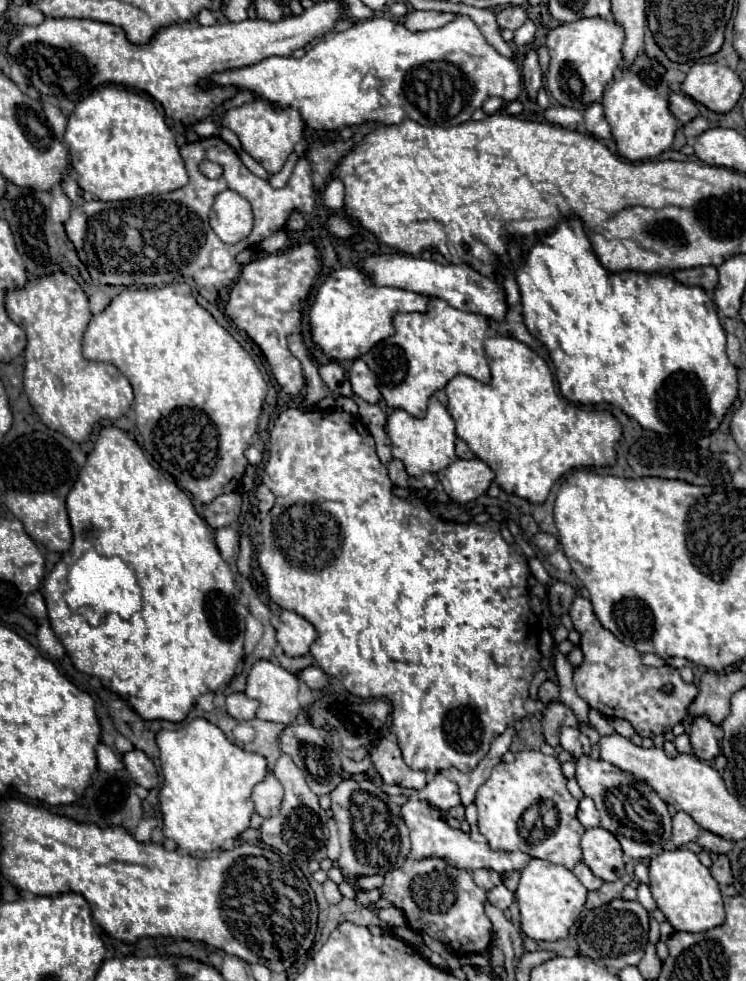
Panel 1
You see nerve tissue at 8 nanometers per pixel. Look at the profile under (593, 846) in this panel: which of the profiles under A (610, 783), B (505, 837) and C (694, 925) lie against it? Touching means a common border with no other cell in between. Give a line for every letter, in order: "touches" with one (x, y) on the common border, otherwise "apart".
A: touches (614, 837)
B: touches (580, 845)
C: apart

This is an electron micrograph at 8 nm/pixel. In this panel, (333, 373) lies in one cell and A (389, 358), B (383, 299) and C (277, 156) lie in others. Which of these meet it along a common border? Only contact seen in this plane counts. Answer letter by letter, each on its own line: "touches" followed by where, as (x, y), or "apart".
A: apart
B: touches (334, 360)
C: apart

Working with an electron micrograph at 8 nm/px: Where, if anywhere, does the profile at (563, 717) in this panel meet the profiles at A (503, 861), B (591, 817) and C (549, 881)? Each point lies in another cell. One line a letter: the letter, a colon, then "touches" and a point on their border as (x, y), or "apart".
A: apart
B: apart
C: apart

